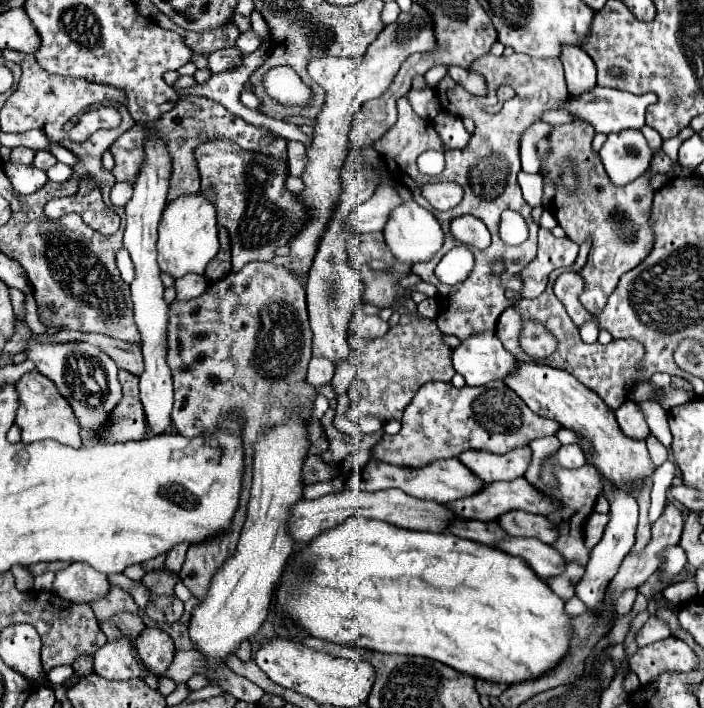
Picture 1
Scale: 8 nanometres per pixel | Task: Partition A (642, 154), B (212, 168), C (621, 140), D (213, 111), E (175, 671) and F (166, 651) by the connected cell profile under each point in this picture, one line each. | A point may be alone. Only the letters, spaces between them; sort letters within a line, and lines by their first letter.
A C
B
D
E
F

